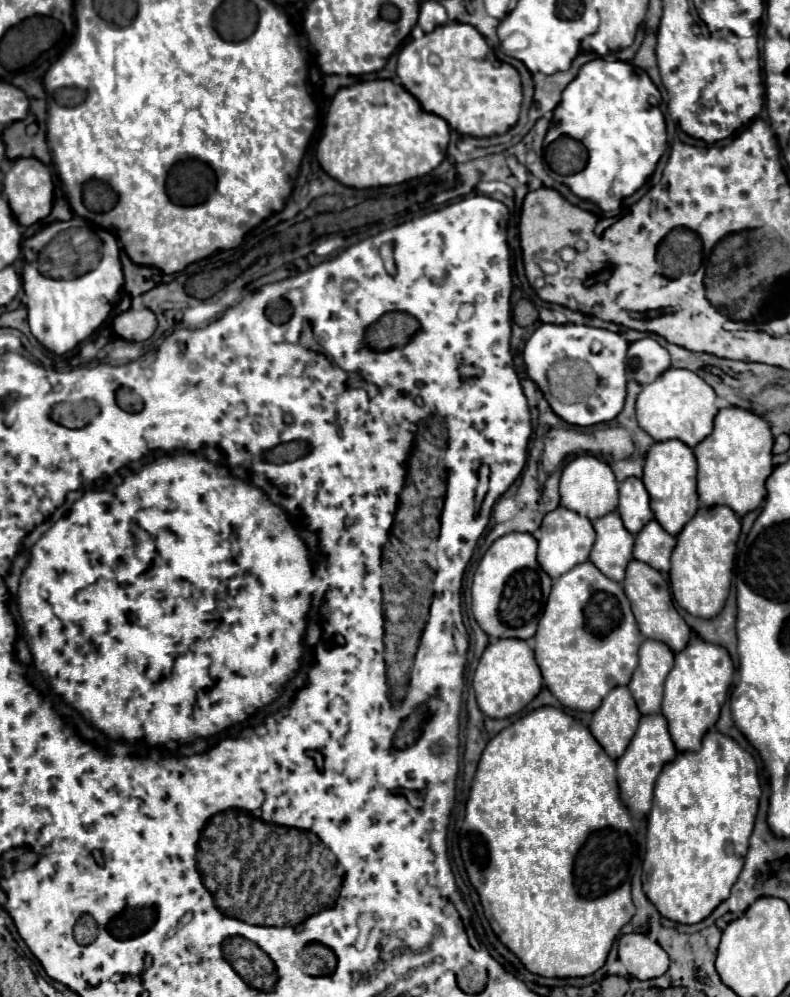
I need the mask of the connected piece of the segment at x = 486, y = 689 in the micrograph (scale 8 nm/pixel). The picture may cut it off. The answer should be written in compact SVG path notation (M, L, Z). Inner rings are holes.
M518 638L492 640L474 672L474 692L480 710L490 718L508 718L520 712L542 688L542 674L534 662L534 650Z

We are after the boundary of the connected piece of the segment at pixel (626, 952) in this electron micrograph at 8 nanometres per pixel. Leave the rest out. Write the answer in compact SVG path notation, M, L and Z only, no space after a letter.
M624 934L618 940L618 958L638 980L650 980L668 970L668 954L646 934Z

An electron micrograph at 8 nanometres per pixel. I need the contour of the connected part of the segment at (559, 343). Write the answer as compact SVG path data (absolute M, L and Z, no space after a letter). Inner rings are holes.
M542 324L542 326L536 328L536 332L526 342L524 362L526 362L528 376L538 384L538 388L544 392L546 400L550 402L552 410L560 418L564 418L568 424L574 424L574 426L592 426L592 424L600 424L600 422L608 422L608 420L616 418L618 412L624 406L627 386L624 362L626 362L628 347L629 343L620 334L610 332L610 330L602 330L602 328L578 324L562 324L562 326ZM562 358L586 360L592 366L592 370L596 372L596 376L598 376L598 388L594 390L594 394L590 396L588 402L564 406L554 396L548 396L546 372L548 372L548 368L556 360L562 360Z

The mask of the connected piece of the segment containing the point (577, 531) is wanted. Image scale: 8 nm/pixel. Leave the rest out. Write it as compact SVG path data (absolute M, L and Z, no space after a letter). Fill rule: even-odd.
M558 506L556 510L548 512L542 520L540 540L538 540L538 562L540 562L542 570L546 570L546 574L550 574L550 578L558 578L558 576L566 574L568 570L572 570L576 564L586 562L588 554L592 550L594 538L596 538L596 534L594 534L592 522L586 516L580 516L564 506Z

